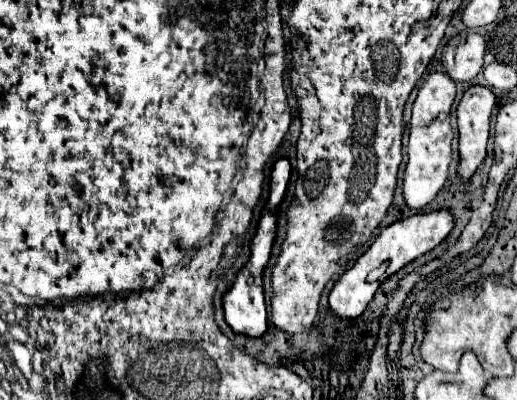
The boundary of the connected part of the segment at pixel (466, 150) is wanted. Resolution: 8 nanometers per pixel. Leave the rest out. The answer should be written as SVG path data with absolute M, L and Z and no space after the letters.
M472 86L464 92L458 106L458 176L464 184L470 182L474 172L486 158L486 142L490 130L490 114L496 104L496 96L490 88Z

